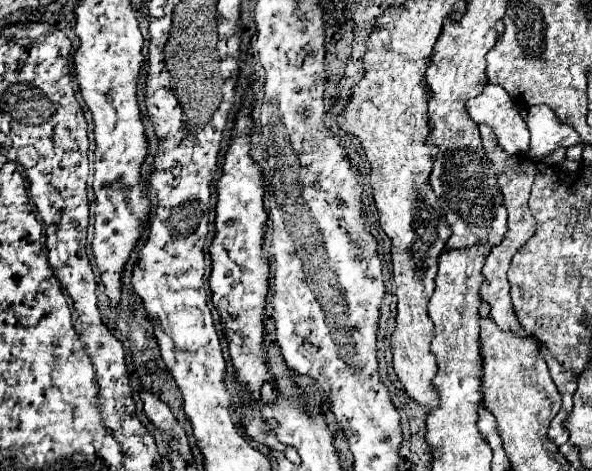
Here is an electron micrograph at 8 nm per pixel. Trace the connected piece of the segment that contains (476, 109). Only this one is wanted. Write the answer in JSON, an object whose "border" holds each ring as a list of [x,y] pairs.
{"border":[[[487,85],[481,95],[467,103],[467,111],[477,125],[489,125],[497,143],[509,155],[527,155],[529,129],[519,115],[517,103],[503,87]]]}

